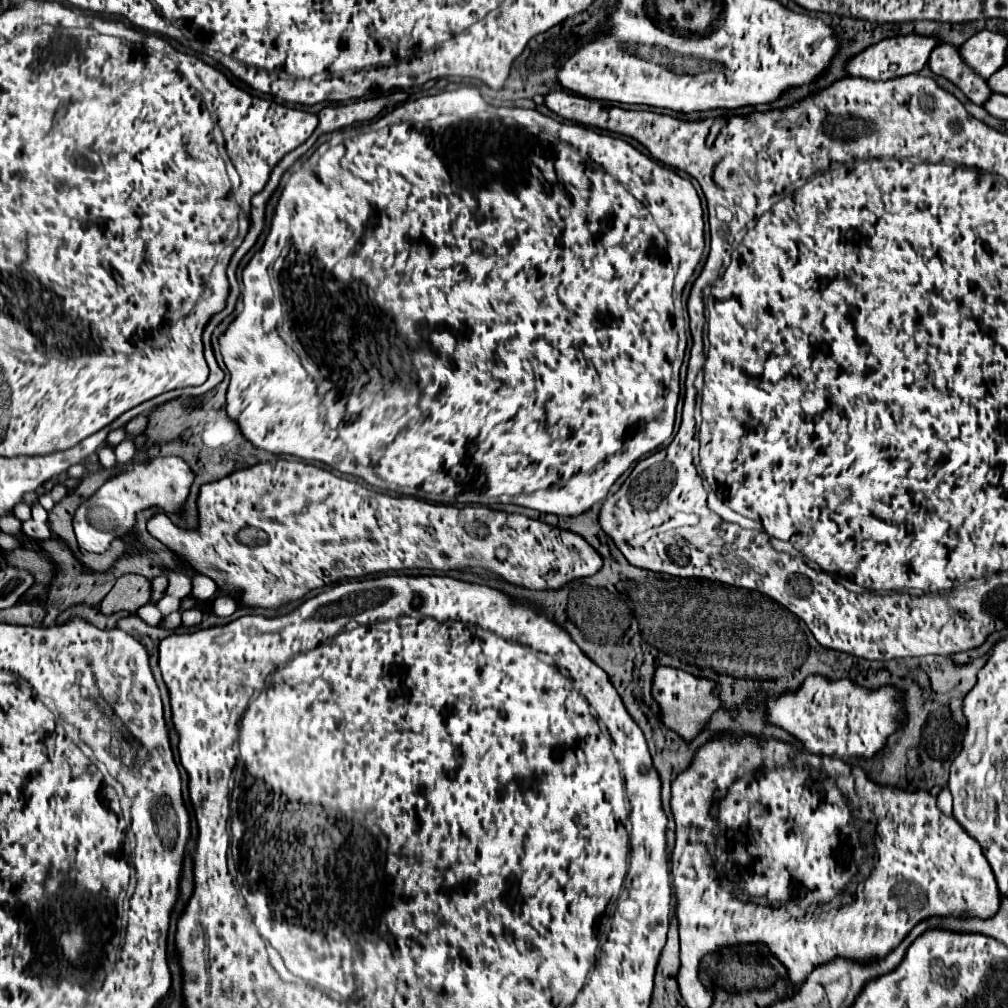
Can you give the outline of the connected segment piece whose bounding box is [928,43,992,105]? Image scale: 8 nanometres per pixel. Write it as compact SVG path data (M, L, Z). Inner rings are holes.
M950 43L938 45L930 55L928 67L936 75L946 77L956 87L960 87L966 93L966 97L972 99L976 105L982 105L992 95L992 89L988 89L988 81L982 79L964 63L958 45L950 45Z

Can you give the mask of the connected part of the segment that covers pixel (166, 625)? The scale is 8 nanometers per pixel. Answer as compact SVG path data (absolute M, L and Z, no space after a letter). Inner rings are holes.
M174 611L174 613L170 613L170 615L166 615L166 617L162 617L162 621L160 621L160 627L162 629L178 629L182 625L182 615L180 615L180 611Z

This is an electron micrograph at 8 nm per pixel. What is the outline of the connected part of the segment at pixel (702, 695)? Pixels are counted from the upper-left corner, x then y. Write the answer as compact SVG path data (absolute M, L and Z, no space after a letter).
M658 667L656 669L652 695L660 703L664 723L668 727L676 729L688 741L704 727L704 723L710 719L710 715L720 709L720 701L714 695L712 681L696 679L694 675L680 671L680 669L672 669L672 667Z

